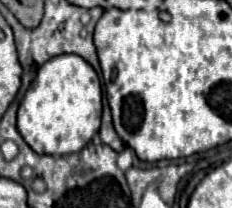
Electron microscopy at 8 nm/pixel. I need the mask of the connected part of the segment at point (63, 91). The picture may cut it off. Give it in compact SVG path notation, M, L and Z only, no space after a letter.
M62 54L40 66L18 108L18 130L38 154L80 152L100 128L102 86L96 70L82 56Z

